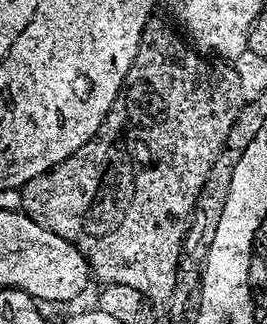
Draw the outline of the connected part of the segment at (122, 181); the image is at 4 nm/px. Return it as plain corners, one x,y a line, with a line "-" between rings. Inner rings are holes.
160,16
150,18
143,28
139,48
135,52
135,60
127,72
124,84
121,85
120,94
117,95
117,99
113,101
108,110
99,132
95,132
95,136
91,136
91,140
87,140
87,144
83,144
83,148
79,148
74,154
67,156
67,160
63,160
52,170
35,176
26,186
20,187
23,213
31,220
35,220
35,224
39,224
39,228
47,228
47,232
55,232
55,236
63,236
63,240
67,240
67,244
79,248
79,252
87,260
90,275
96,281
98,278
98,283
101,286
127,284
129,287
135,288
135,292
139,292
142,299
154,308
160,307
162,299
169,295
173,287
173,265
176,259
181,256
181,246
184,245
185,234
189,231
196,197
199,196
203,182
206,180
216,157
219,156
224,141
227,140
227,134
231,131
231,126
235,123
235,118
243,103
239,84
236,80
236,72
232,65
217,64
221,66
212,66
209,63
212,61
208,57
198,53
164,17
162,18

